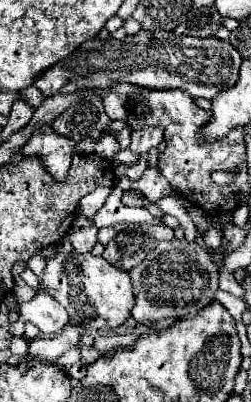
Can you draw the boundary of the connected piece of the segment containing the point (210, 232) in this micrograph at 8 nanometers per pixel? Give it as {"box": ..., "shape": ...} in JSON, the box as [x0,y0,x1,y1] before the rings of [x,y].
{"box":[204,227,223,249],"shape":[[[210,227],[204,234],[204,240],[208,247],[218,249],[222,245],[223,233],[214,227]]]}

